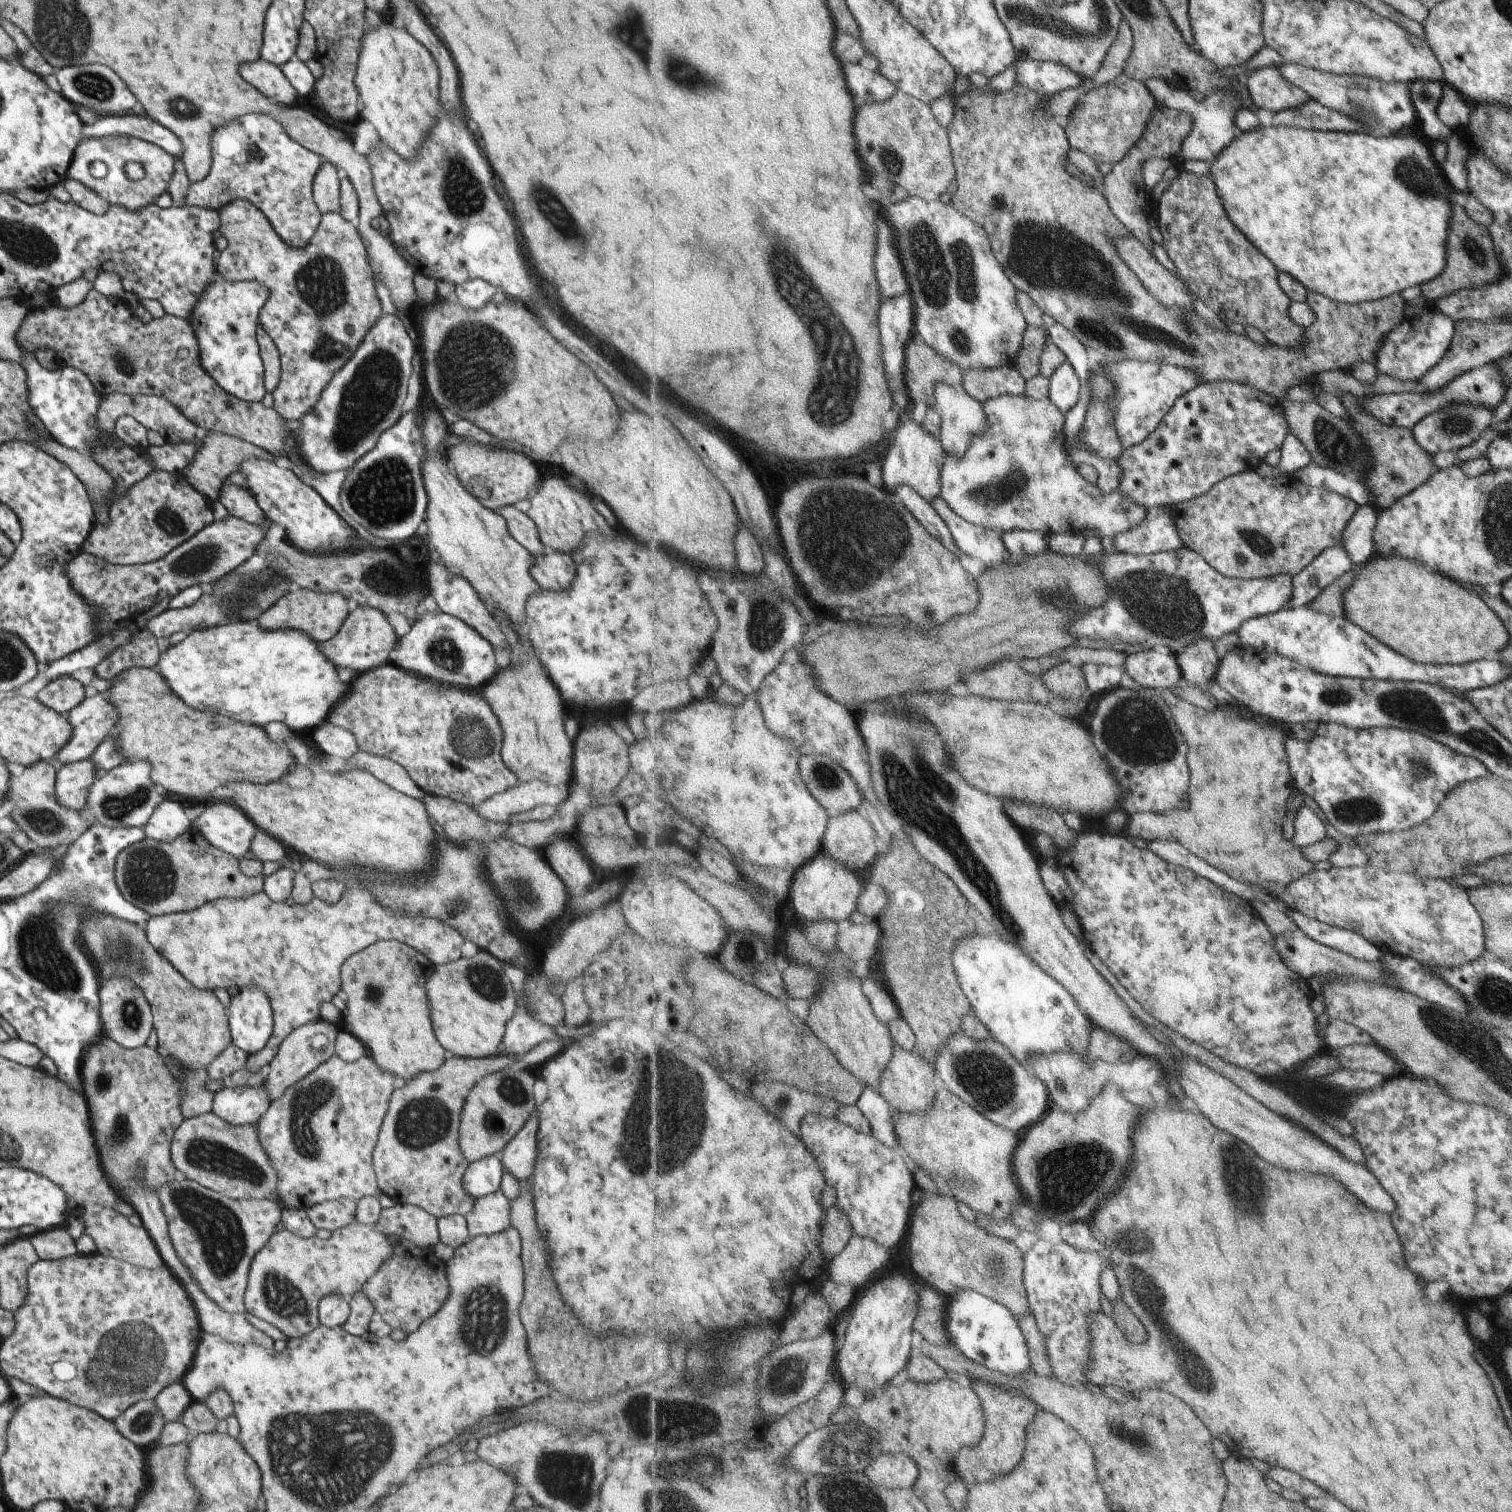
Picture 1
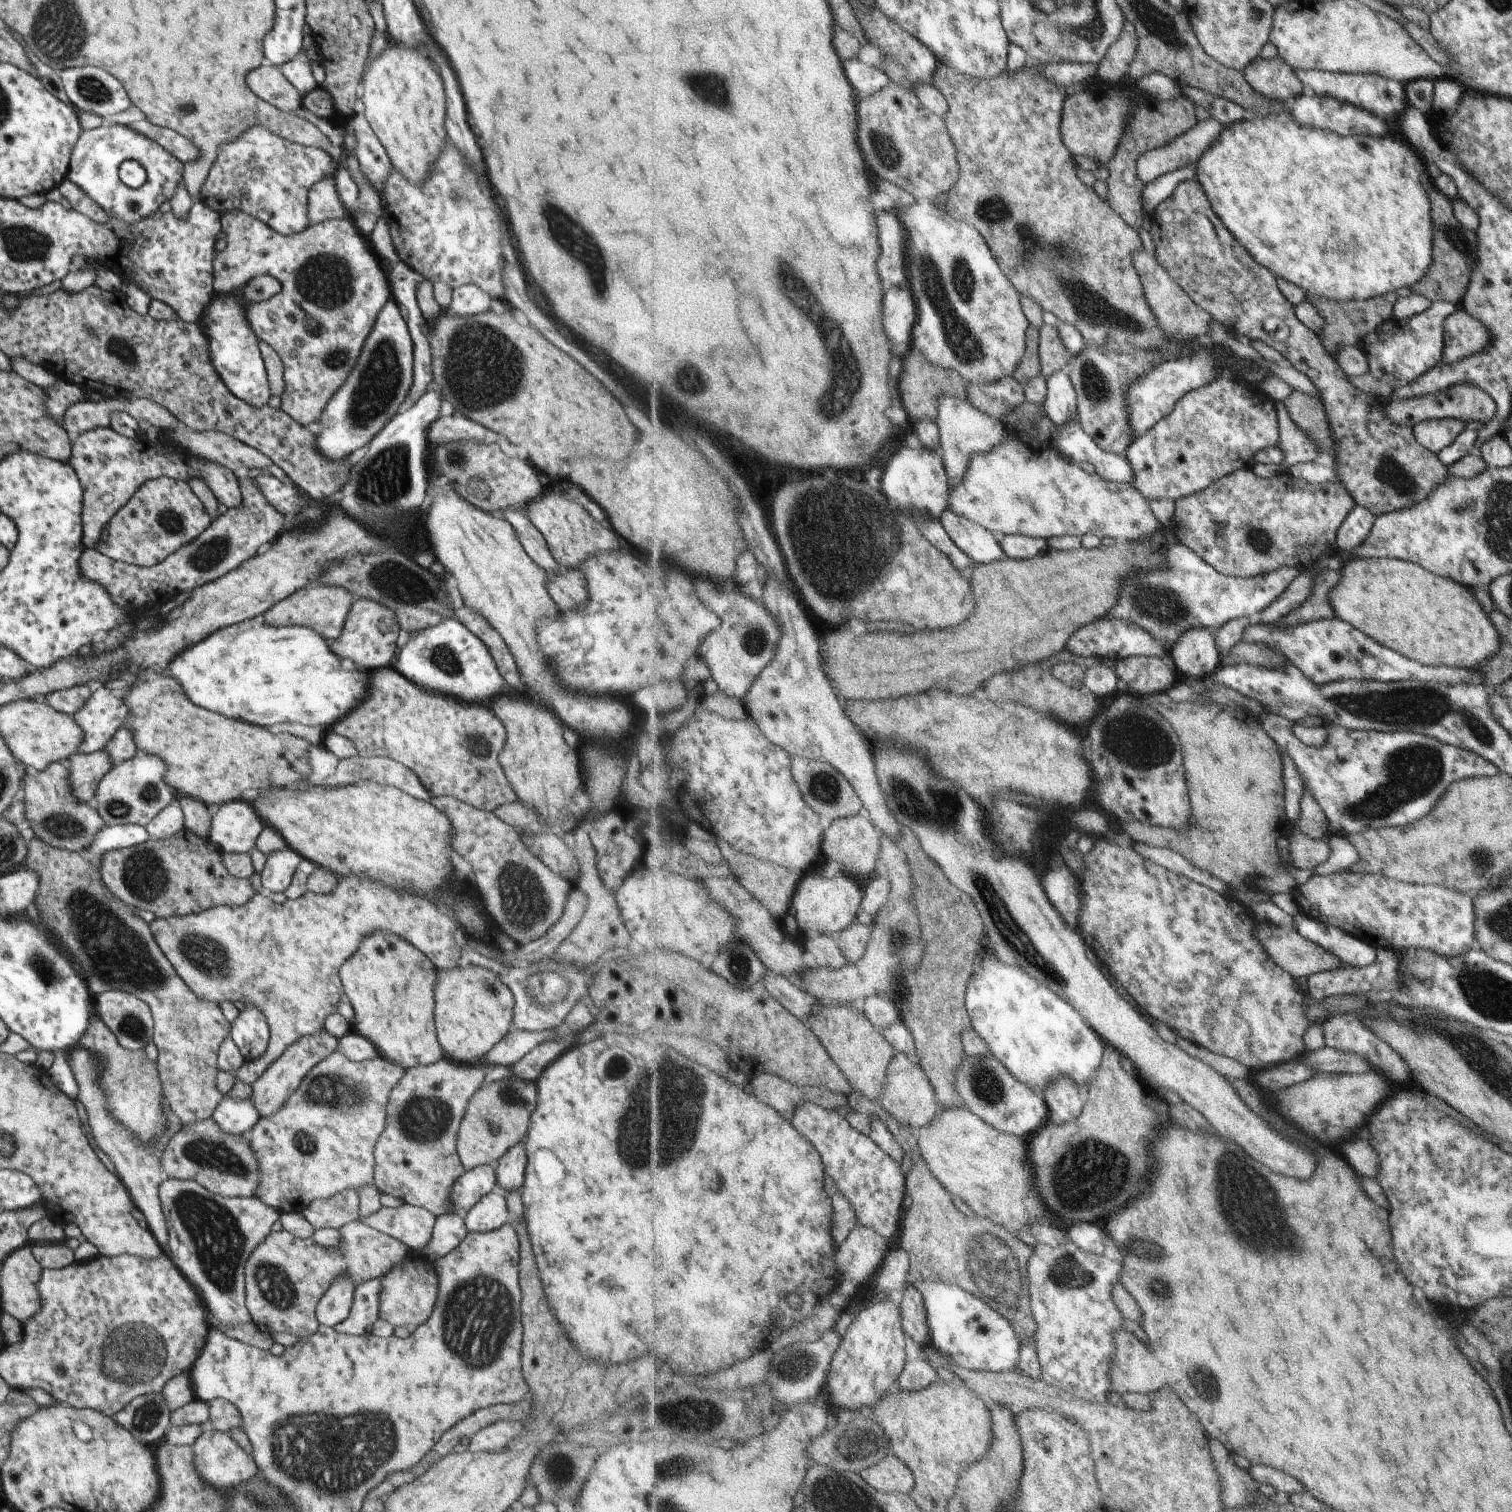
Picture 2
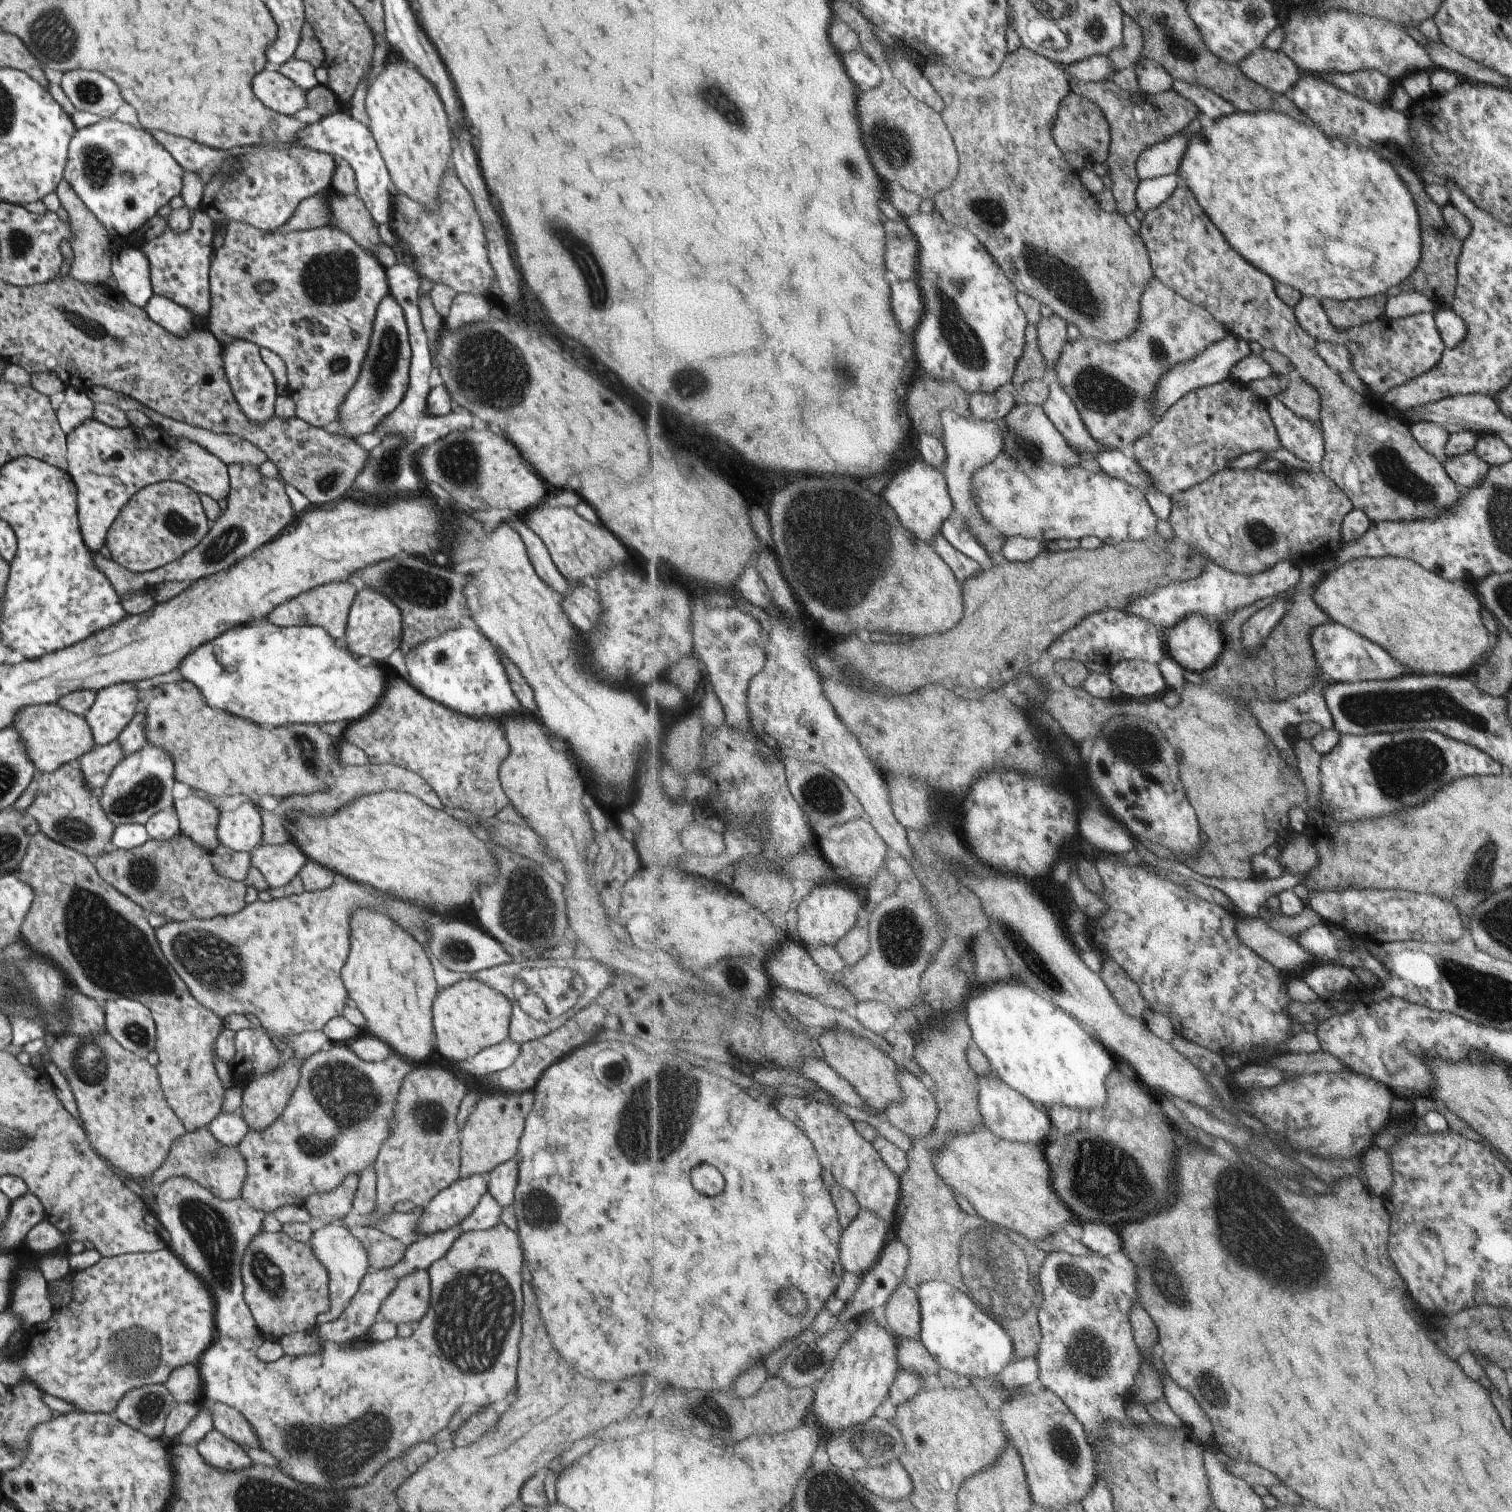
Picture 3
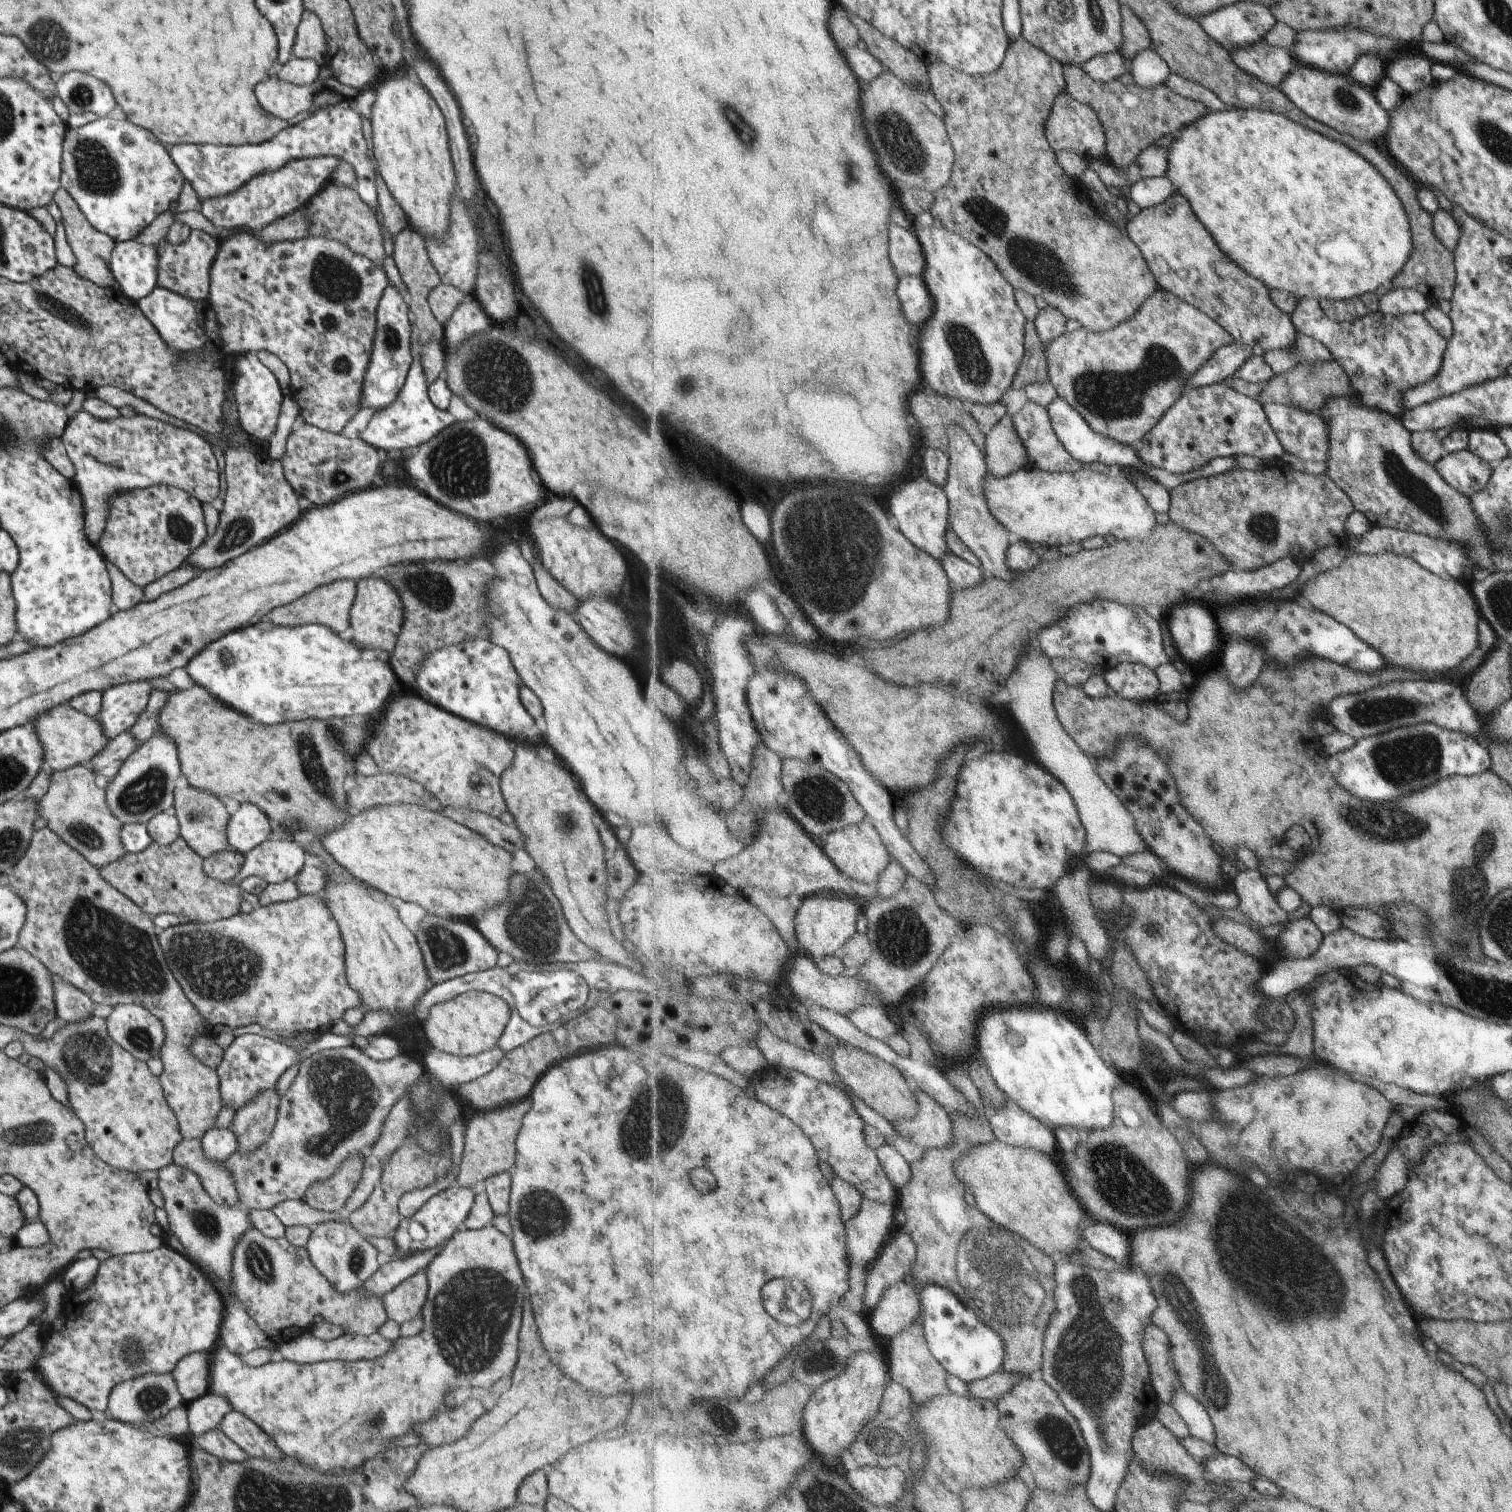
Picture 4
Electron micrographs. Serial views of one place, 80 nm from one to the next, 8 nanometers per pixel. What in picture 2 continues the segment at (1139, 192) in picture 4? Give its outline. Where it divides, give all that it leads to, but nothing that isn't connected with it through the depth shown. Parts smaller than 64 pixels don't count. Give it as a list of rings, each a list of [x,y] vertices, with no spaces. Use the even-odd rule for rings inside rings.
[[[1185,166],[1173,172],[1167,172],[1160,178],[1145,185],[1143,192],[1143,209],[1146,214],[1152,214],[1163,200],[1167,200],[1175,193],[1181,182],[1198,178],[1198,166]]]

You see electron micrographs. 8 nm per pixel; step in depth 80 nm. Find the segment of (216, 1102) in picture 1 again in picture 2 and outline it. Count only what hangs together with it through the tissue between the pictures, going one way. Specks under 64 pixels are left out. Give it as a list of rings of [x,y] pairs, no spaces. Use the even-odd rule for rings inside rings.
[[[223,1095],[213,1110],[212,1118],[217,1122],[221,1132],[237,1136],[237,1134],[246,1134],[260,1117],[249,1098],[237,1100]]]

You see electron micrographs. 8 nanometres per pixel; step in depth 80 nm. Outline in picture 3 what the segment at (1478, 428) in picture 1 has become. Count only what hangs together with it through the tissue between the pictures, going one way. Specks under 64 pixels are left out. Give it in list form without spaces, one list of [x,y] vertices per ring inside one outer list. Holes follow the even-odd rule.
[[[1422,421],[1421,423],[1411,424],[1409,431],[1421,450],[1429,452],[1439,462],[1444,462],[1443,448],[1449,436],[1449,433],[1445,430],[1445,426]]]

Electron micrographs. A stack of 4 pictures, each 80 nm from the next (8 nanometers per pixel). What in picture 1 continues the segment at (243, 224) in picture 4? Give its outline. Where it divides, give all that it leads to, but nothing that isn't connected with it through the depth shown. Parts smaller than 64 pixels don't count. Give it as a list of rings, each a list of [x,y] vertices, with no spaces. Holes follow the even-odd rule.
[[[253,113],[213,131],[210,136],[210,151],[211,162],[208,173],[203,180],[188,183],[184,206],[205,207],[218,211],[235,199],[243,199],[261,211],[271,228],[286,245],[293,248],[309,245],[320,221],[320,214],[312,199],[311,184],[315,173],[325,161],[321,155],[307,150],[289,138],[270,116]]]

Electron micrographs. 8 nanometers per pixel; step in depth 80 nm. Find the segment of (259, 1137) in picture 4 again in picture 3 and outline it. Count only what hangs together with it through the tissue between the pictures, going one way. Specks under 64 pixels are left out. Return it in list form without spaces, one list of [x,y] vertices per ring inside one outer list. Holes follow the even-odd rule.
[[[288,1053],[288,1057],[285,1057],[285,1062],[283,1062],[283,1064],[279,1064],[279,1066],[273,1068],[271,1072],[259,1074],[257,1078],[249,1081],[248,1084],[242,1088],[242,1102],[239,1111],[241,1112],[243,1122],[247,1124],[249,1130],[263,1130],[263,1128],[267,1128],[267,1126],[282,1112],[283,1108],[285,1108],[285,1104],[287,1104],[287,1100],[289,1100],[289,1096],[291,1096],[291,1092],[293,1092],[295,1086],[297,1086],[299,1072],[301,1072],[301,1066],[303,1066],[305,1058],[309,1058],[309,1055],[305,1056],[303,1059],[297,1060],[294,1054],[291,1055]]]

